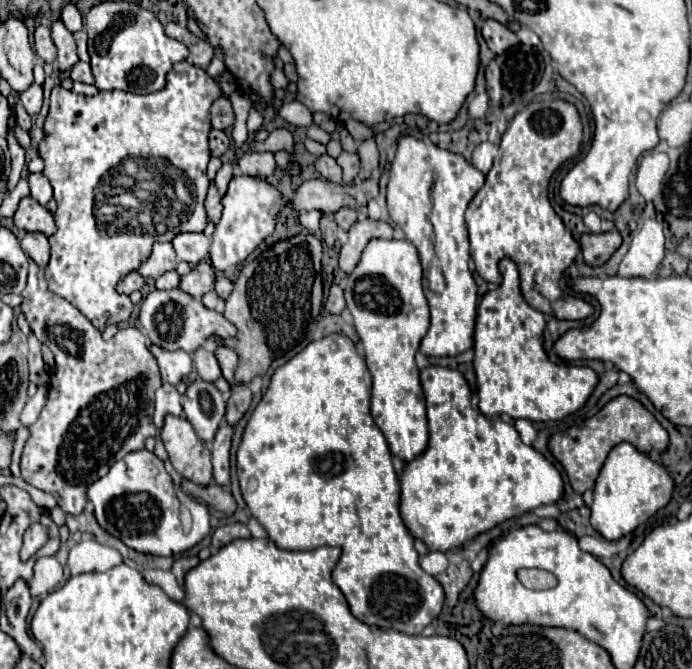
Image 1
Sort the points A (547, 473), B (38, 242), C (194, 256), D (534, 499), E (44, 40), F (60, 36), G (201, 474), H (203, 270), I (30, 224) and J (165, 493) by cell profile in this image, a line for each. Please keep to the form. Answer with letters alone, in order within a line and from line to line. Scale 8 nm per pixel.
A D
B
C
E
F
G
H
I
J

